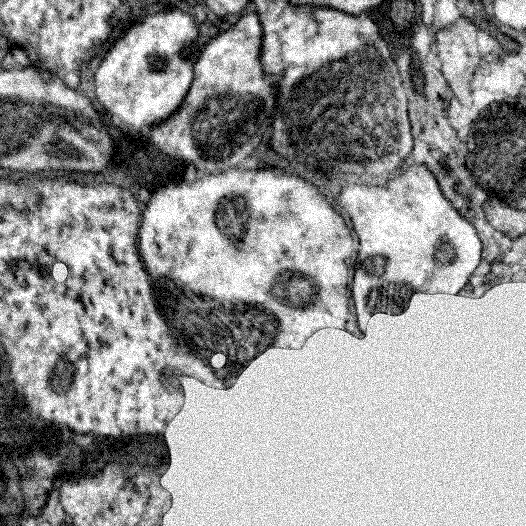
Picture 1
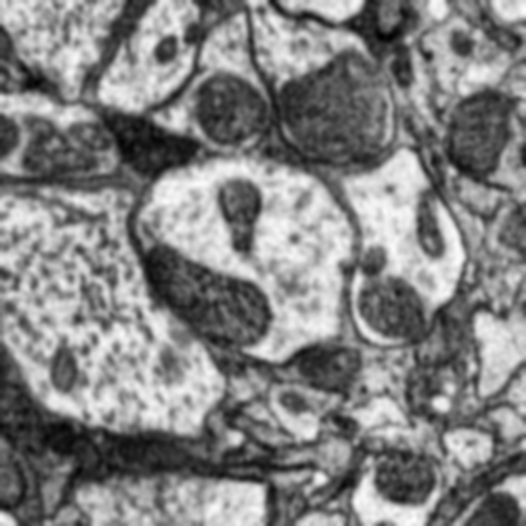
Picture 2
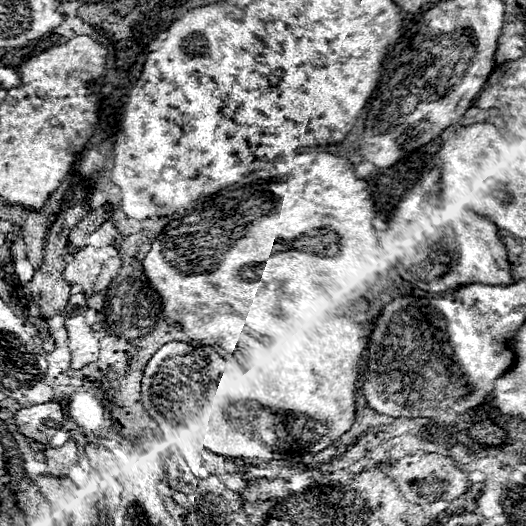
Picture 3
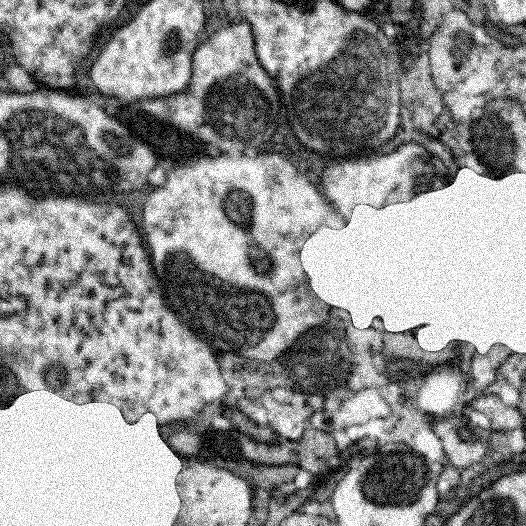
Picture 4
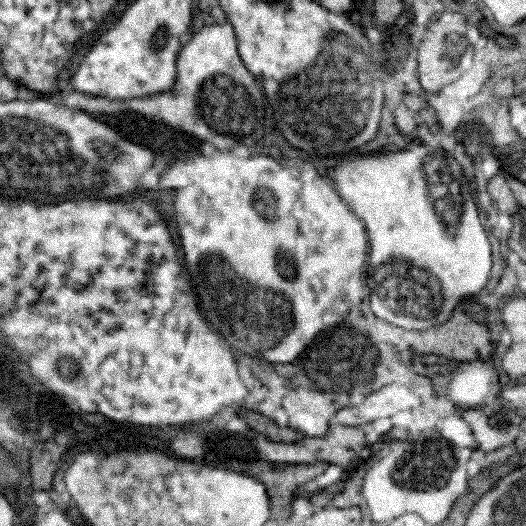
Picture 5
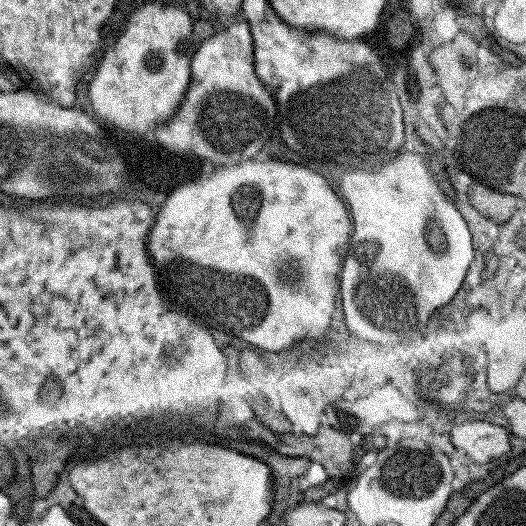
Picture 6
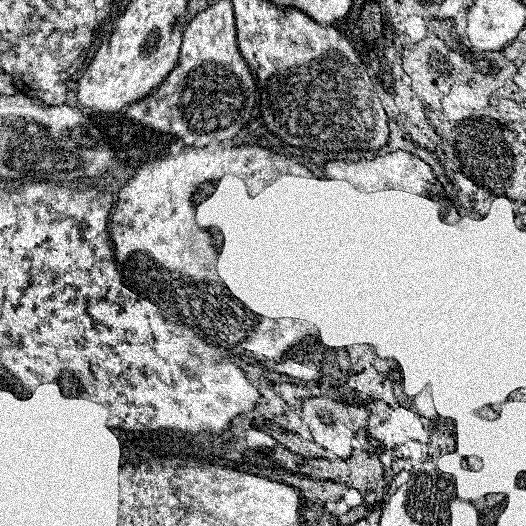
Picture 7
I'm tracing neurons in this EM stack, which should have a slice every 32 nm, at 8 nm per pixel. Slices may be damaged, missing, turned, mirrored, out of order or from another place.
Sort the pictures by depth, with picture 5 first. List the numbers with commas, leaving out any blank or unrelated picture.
5, 4, 3, 7, 2, 6, 1

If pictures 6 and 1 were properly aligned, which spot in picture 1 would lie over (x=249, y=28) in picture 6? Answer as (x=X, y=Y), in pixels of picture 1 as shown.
(x=256, y=18)

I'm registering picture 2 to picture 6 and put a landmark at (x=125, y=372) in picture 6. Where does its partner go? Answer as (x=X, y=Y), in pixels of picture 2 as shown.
(x=129, y=366)

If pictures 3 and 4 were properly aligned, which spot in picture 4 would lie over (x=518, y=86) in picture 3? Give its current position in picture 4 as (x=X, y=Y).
(x=50, y=59)

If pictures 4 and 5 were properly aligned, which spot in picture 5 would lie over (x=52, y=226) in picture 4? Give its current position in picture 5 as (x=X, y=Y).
(x=66, y=226)

